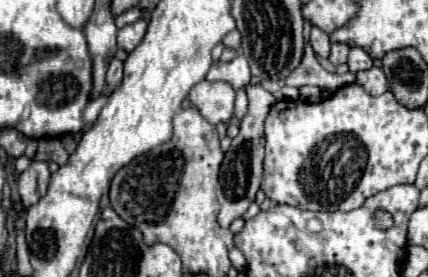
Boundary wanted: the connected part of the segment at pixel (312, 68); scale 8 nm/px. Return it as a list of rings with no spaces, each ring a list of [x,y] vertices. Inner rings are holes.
[[[306,43],[304,49],[304,59],[300,63],[300,67],[296,67],[288,77],[286,77],[286,85],[294,85],[294,87],[302,87],[302,85],[316,85],[320,89],[328,89],[328,91],[336,91],[342,85],[348,85],[356,79],[354,73],[346,73],[346,75],[336,75],[326,71],[318,59],[316,53],[312,51],[312,47]]]

